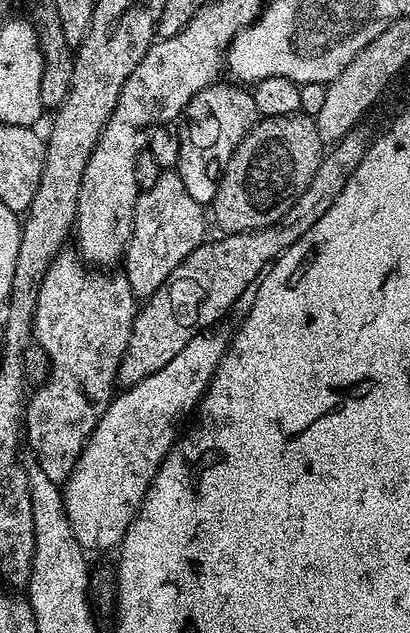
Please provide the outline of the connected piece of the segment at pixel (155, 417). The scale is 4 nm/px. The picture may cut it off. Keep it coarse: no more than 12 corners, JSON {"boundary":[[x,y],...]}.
{"boundary":[[228,334],[111,398],[61,487],[87,551],[138,517]]}

